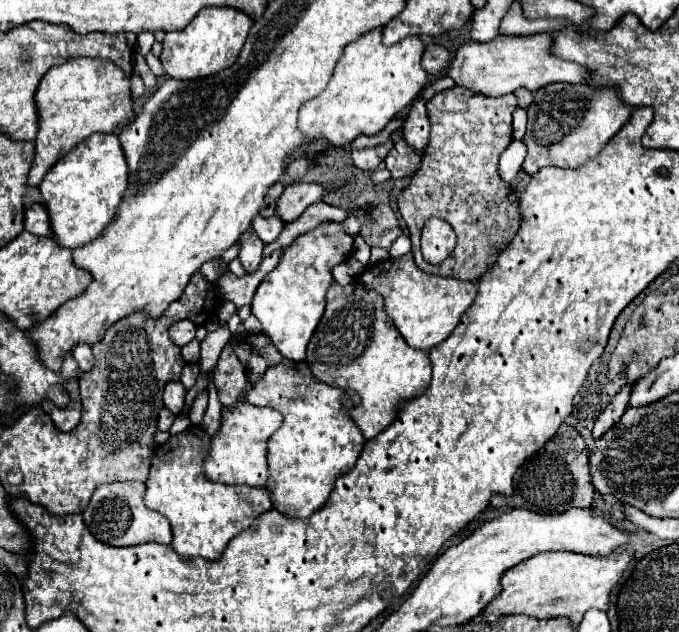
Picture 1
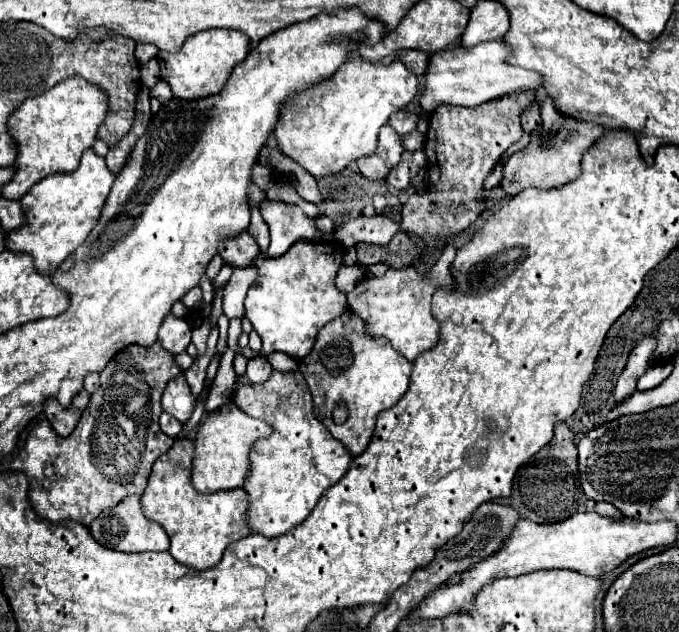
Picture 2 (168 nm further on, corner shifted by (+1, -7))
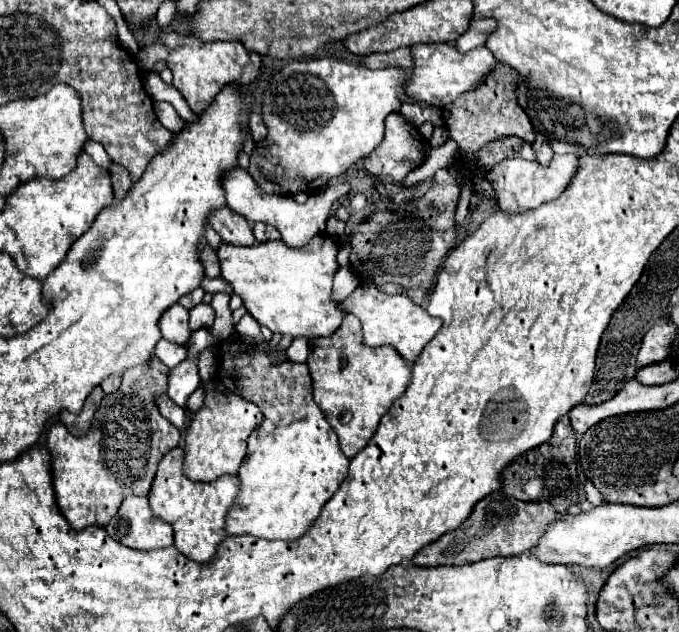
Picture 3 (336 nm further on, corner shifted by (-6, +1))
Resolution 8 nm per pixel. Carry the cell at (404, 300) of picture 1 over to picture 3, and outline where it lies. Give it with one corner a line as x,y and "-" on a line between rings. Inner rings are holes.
362,282
342,302
342,310
360,318
362,330
364,330
364,344
368,344
372,348
390,344
408,362
414,362
420,356
422,348
434,338
434,334
442,326
440,318
428,316
428,312
422,306
414,304
410,300
410,296
406,296
406,294
384,294
384,292
378,290
378,286
374,282

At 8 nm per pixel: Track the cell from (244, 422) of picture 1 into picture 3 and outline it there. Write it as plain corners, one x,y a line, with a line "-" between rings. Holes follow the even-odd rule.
216,380
202,382
202,386
206,390
204,406
194,414
186,430
184,474
194,482
214,482
224,474
238,474
246,458
246,440
262,424
264,416
250,400
224,390
222,384
216,386

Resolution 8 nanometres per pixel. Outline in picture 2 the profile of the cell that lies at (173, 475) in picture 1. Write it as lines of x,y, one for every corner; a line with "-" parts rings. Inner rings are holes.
175,440
169,452
159,456
153,464
153,472
149,476
149,484
141,496
143,514
153,522
161,524
171,540
169,554
195,570
207,570
215,566
223,550
235,540
241,540
249,534
245,524
247,510
247,492
243,488
219,490
209,496
201,496
191,486
189,464
193,458
193,442
191,440

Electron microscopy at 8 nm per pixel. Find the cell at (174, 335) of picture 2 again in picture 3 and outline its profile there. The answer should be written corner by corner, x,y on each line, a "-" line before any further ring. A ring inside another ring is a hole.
174,304
164,316
160,318
160,330
162,336
174,344
188,344
192,330
188,326
188,310
180,304

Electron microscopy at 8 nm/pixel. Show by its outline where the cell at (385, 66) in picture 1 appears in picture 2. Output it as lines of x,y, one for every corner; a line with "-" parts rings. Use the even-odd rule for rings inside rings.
363,58
349,60
337,68
337,72
311,88
287,98
283,106
279,106
279,120
273,130
277,138
277,146
283,156
295,160
301,168
305,168
313,178
323,178
341,172
351,162
369,156
377,148
377,134
383,124
387,124
389,116
397,110
403,110
419,92
419,80
415,74
407,72
401,62
393,60
389,64
373,64

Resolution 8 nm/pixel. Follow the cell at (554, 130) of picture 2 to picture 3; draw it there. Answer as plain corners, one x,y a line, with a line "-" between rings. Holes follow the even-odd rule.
554,154
548,166
542,166
538,160
524,160
524,158
512,158
512,160
502,160
500,164
492,166
486,172
486,178
492,182
496,194
498,194
498,204
502,210
508,212
522,212
528,208
536,208
546,200
558,198
566,186
570,184
572,176
578,170
578,156
574,154

